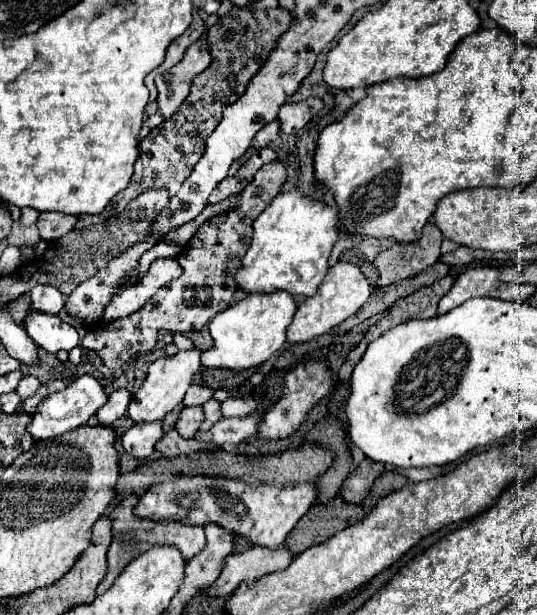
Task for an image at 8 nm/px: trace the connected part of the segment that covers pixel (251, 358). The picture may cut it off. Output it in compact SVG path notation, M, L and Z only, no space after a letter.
M281 290L275 294L251 294L235 306L219 312L209 322L213 346L201 352L201 368L225 368L241 372L267 362L285 344L285 330L291 324L295 310L295 300Z

